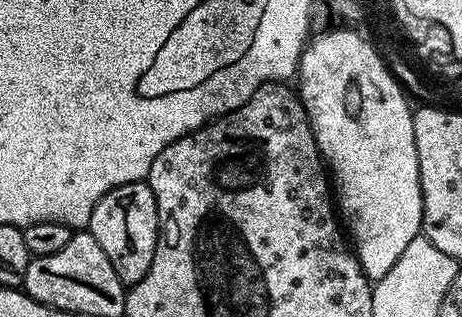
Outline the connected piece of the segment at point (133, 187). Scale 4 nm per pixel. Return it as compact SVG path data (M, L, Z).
M147 180L126 183L102 195L90 215L87 227L87 232L98 239L98 247L106 251L106 259L110 259L114 275L118 275L118 279L126 287L137 285L146 275L146 271L150 271L150 263L154 263L159 230L158 207L154 191L150 191Z

